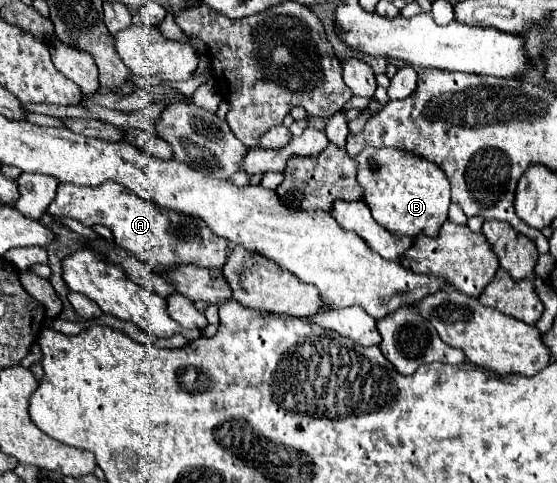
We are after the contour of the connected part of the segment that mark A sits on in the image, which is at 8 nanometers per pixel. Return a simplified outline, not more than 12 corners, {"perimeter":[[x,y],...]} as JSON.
{"perimeter":[[111,180],[59,183],[49,213],[105,225],[155,273],[221,269],[227,241],[197,217],[171,231],[167,209]]}

